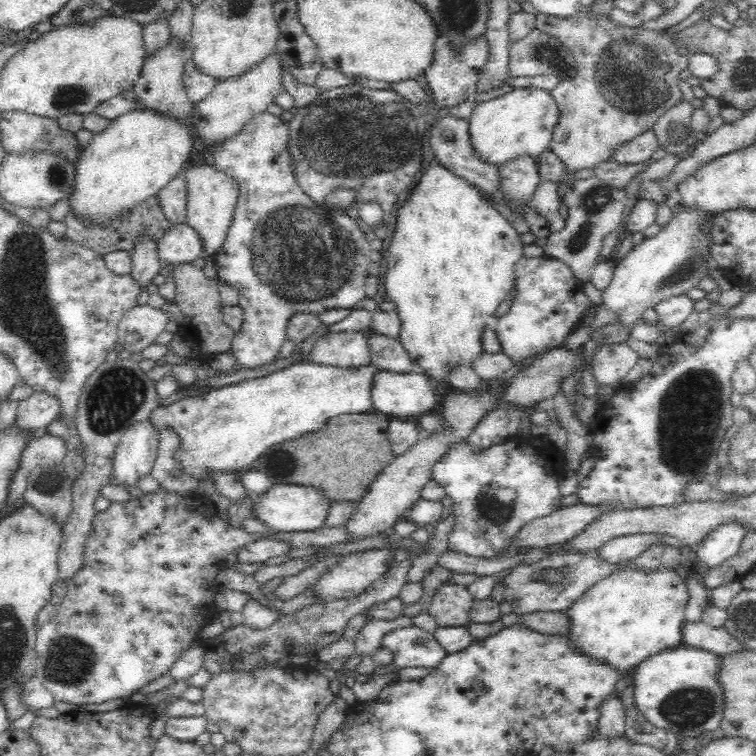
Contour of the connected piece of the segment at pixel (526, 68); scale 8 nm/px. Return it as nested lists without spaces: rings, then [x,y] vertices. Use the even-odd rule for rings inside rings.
[[[537,28],[524,38],[511,43],[508,75],[514,77],[558,77],[573,79],[576,60],[554,36]]]

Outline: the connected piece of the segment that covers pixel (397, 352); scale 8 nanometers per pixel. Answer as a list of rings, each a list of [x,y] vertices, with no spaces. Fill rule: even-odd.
[[[371,333],[367,338],[371,352],[371,364],[390,372],[411,372],[412,359],[406,353],[399,339]]]

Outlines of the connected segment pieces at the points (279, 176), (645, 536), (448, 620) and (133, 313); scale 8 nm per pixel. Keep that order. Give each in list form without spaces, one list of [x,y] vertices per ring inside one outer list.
[[[267,111],[262,112],[248,120],[248,124],[242,128],[242,132],[236,133],[232,138],[225,140],[221,145],[218,145],[212,152],[214,156],[216,169],[226,173],[231,177],[239,187],[239,198],[236,203],[236,208],[233,214],[233,219],[228,229],[226,240],[222,248],[214,254],[213,265],[216,271],[216,280],[230,285],[238,292],[238,304],[243,310],[242,330],[235,334],[231,351],[234,355],[234,360],[238,368],[244,370],[254,370],[262,368],[266,364],[274,363],[279,358],[280,346],[286,339],[286,330],[288,319],[296,312],[308,312],[312,314],[320,314],[330,309],[350,310],[356,302],[365,297],[364,287],[368,274],[368,266],[370,266],[370,244],[365,237],[365,232],[359,227],[357,222],[348,214],[344,214],[339,210],[327,209],[314,203],[301,189],[295,180],[294,171],[290,164],[290,153],[288,153],[288,126],[286,122],[282,122],[278,116],[273,116]]]
[[[639,533],[614,536],[598,550],[598,555],[610,563],[622,563],[643,554],[652,544],[662,542],[662,533]]]
[[[440,584],[430,604],[429,614],[434,618],[437,626],[465,625],[469,620],[474,600],[465,585]]]
[[[136,305],[126,311],[118,324],[117,340],[128,352],[141,352],[165,331],[168,316],[150,305]]]

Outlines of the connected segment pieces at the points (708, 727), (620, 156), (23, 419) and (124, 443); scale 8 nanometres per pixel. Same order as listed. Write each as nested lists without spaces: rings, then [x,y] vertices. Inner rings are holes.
[[[680,645],[678,647],[666,649],[658,654],[649,656],[647,660],[640,662],[640,664],[638,664],[627,674],[627,679],[628,684],[632,685],[632,689],[634,689],[632,695],[634,695],[634,703],[636,703],[636,707],[638,707],[640,714],[654,726],[673,732],[676,735],[676,738],[682,742],[686,736],[700,736],[704,732],[712,732],[712,730],[716,730],[716,728],[720,726],[720,720],[722,720],[722,708],[724,708],[724,693],[722,693],[722,687],[720,687],[720,683],[717,681],[718,674],[716,674],[716,672],[721,670],[720,666],[721,660],[719,660],[719,656],[717,654],[707,650]]]
[[[648,130],[632,140],[622,143],[611,157],[612,160],[624,164],[638,164],[648,161],[658,150],[659,142],[653,130]]]
[[[34,391],[28,398],[19,401],[13,426],[25,431],[44,428],[58,416],[60,401],[45,392]]]
[[[150,419],[132,424],[120,437],[112,456],[112,484],[137,487],[140,478],[150,475],[159,438]]]

